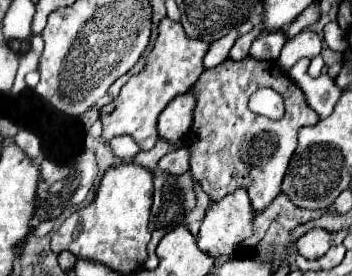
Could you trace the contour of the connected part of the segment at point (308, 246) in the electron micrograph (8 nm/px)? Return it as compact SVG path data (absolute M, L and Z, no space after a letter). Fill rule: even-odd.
M313 228L295 242L297 252L309 260L323 256L331 246L331 234L323 228Z

